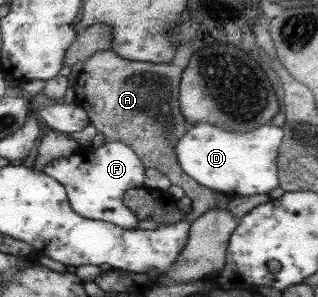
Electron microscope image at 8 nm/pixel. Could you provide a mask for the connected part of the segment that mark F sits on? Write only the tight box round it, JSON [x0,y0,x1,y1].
[42,142,144,230]

